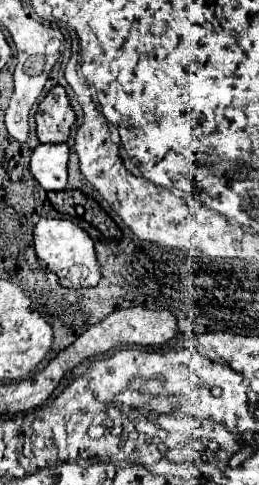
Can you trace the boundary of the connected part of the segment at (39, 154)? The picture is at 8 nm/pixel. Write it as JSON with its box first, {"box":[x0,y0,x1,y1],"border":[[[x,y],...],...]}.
{"box":[31,144,67,190],"border":[[[39,144],[31,154],[31,174],[49,190],[67,188],[67,144]]]}

